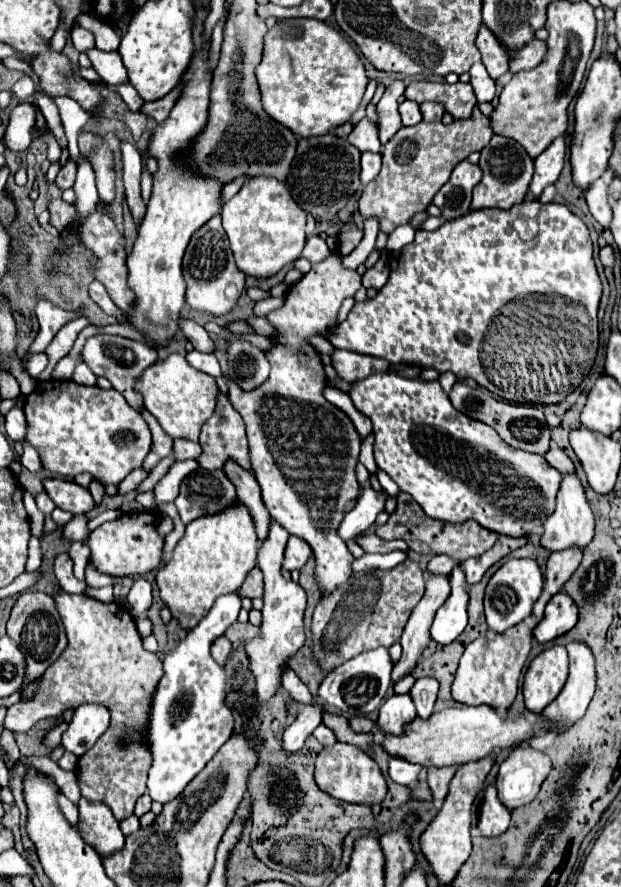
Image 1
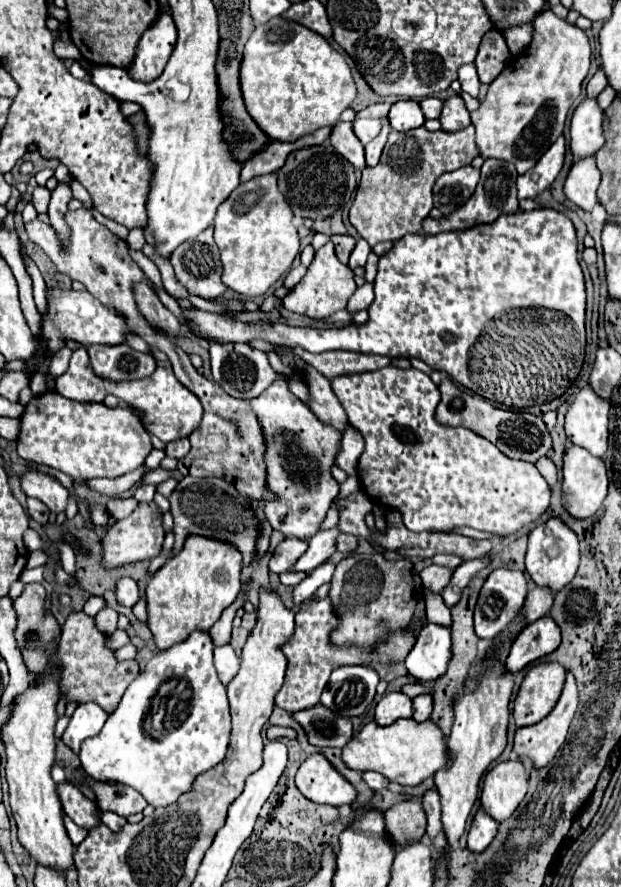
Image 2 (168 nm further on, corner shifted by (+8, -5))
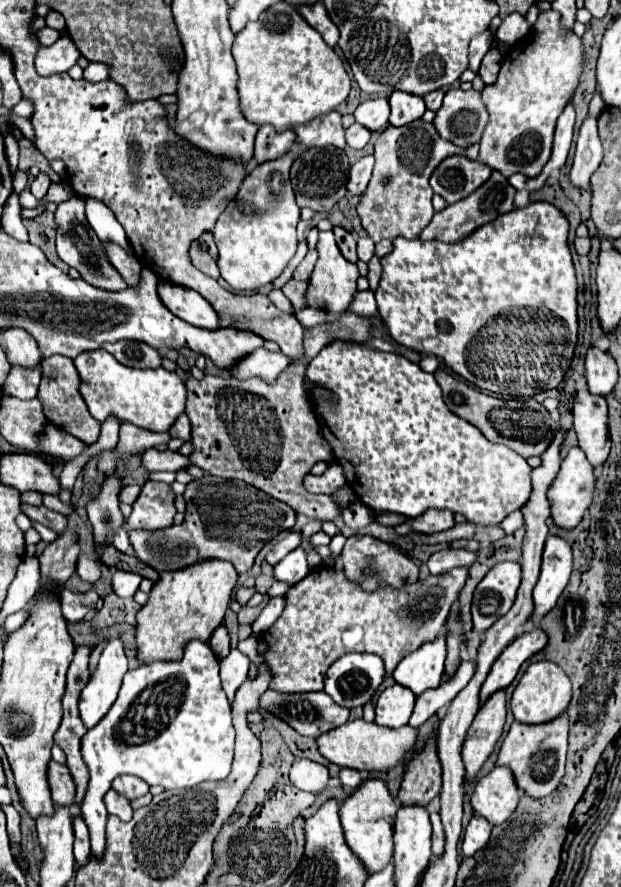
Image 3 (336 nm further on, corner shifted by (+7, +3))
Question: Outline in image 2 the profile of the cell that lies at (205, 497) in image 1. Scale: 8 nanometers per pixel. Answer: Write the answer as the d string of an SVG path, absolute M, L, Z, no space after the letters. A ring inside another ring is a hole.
M184 476L168 500L170 500L170 512L174 516L174 536L176 536L174 552L182 548L184 538L188 534L200 534L206 538L216 538L216 540L226 540L236 544L244 556L244 566L248 566L254 554L258 526L256 520L252 518L248 498L242 496L232 484L220 478Z

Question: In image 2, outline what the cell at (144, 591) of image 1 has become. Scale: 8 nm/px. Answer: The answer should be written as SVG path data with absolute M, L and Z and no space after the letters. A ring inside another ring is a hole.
M120 578L118 584L116 584L116 596L118 596L118 602L122 606L132 608L138 602L138 598L140 598L138 584L132 578Z

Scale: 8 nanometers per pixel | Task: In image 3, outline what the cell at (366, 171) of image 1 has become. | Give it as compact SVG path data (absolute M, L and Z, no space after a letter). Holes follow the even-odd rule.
M355 122L353 126L349 126L345 130L345 136L347 136L347 146L351 146L351 148L365 148L365 144L371 138L371 130L367 130L365 126Z

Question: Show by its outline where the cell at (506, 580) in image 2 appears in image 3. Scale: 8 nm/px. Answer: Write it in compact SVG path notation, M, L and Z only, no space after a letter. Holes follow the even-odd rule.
M499 562L477 584L473 596L473 626L477 632L491 628L513 606L521 582L517 562Z

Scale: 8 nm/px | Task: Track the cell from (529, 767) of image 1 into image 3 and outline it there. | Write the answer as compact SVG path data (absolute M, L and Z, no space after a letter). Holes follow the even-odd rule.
M493 768L485 778L481 778L471 794L471 808L477 816L485 818L489 824L503 824L517 808L521 790L513 782L507 768Z

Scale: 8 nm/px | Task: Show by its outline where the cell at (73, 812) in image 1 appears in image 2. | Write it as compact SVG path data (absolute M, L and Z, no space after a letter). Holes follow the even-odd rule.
M64 816L64 826L66 826L66 832L68 832L68 836L70 836L70 840L72 840L74 846L78 846L86 838L86 834L88 834L88 830L76 826L68 816Z

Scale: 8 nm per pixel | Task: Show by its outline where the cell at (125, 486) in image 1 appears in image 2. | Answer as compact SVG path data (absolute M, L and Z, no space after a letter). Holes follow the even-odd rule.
M156 468L156 470L146 472L146 474L144 474L144 480L140 480L140 484L160 484L160 482L164 482L168 476L172 476L172 474L176 474L176 476L178 476L178 480L182 478L178 470L166 472L166 470L162 470L162 468Z

